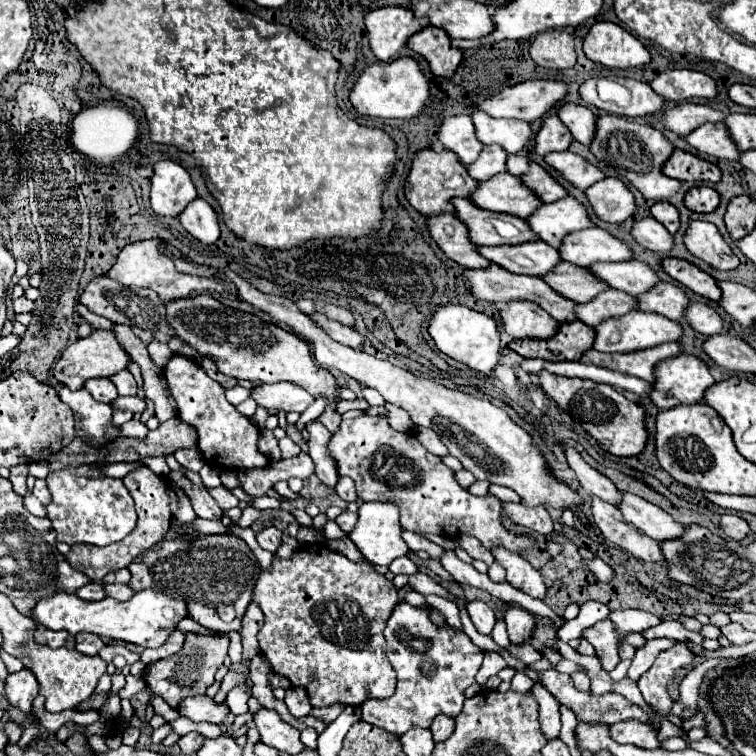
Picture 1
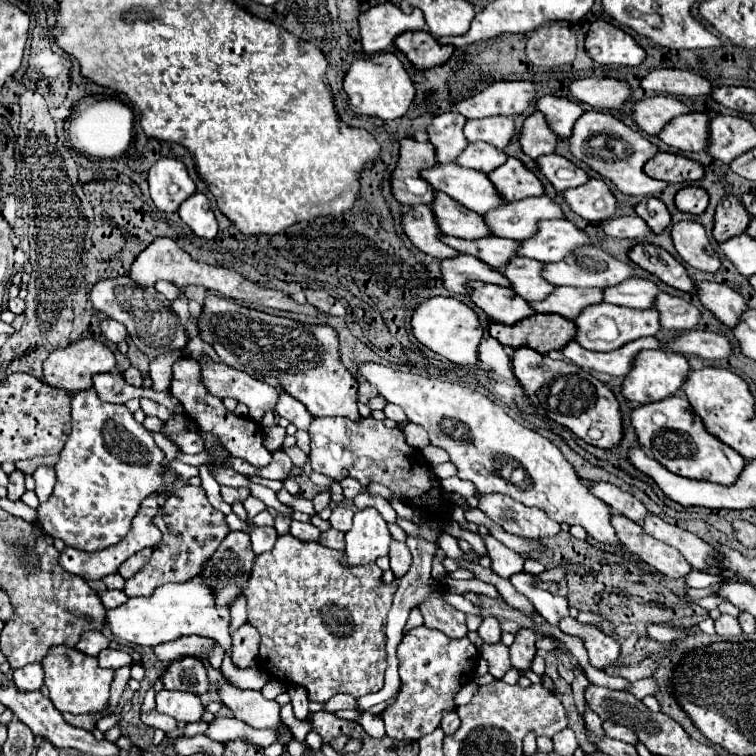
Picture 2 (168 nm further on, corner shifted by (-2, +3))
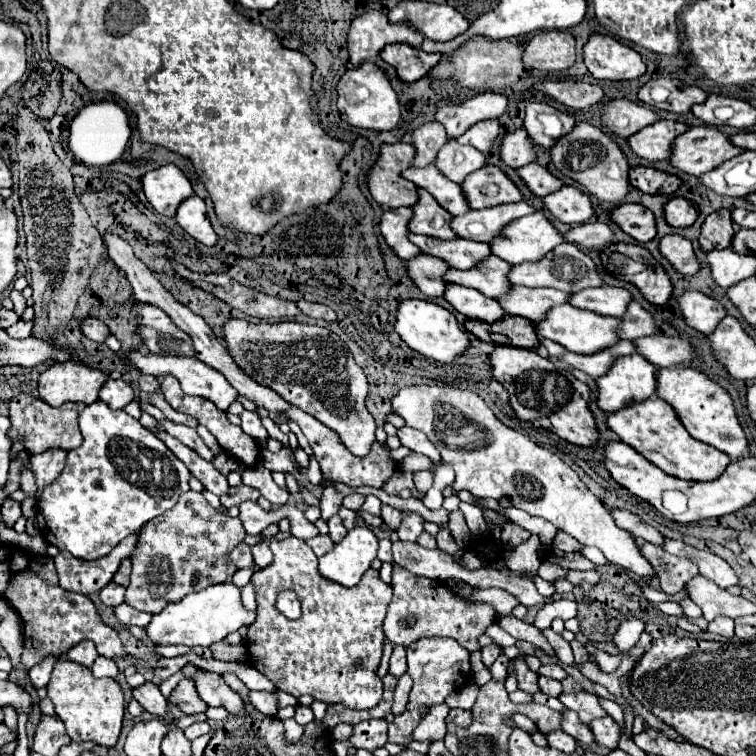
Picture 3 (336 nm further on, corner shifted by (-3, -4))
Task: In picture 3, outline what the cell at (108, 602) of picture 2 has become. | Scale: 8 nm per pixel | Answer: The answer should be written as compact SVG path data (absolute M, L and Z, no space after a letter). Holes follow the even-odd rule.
M126 602L120 604L120 606L116 606L114 614L116 614L118 622L124 624L124 626L146 626L146 622L150 622L150 618L152 618L152 614L138 612L136 608L128 606Z

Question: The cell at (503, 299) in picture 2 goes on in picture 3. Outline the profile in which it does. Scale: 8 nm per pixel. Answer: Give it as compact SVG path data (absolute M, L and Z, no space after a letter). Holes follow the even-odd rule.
M448 284L444 298L466 318L476 318L482 322L498 322L500 318L508 316L508 314L504 314L502 306L496 300L486 298L478 290L472 290L466 286Z

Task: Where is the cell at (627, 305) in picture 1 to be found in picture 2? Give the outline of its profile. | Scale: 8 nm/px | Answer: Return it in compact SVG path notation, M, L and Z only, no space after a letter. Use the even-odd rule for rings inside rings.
M555 287L547 299L539 303L529 303L535 313L555 313L565 319L575 319L579 309L603 301L601 289L577 289L577 287Z

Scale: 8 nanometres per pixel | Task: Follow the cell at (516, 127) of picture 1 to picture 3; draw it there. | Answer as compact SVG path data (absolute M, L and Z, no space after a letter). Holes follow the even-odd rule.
M486 120L486 122L478 122L472 128L466 130L466 134L462 134L460 138L456 138L460 144L470 144L474 148L478 148L480 152L490 152L496 138L500 134L500 124L498 120Z

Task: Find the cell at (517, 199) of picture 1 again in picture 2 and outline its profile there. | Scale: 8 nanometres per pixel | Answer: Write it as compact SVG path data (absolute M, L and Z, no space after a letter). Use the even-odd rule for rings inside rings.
M457 163L433 165L429 169L423 169L419 175L435 191L447 193L451 199L479 215L483 215L483 211L489 211L491 207L507 203L499 197L495 187L491 187L491 181L485 173L459 167Z

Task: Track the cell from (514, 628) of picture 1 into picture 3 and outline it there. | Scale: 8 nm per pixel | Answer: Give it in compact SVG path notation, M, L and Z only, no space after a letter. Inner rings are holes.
M516 658L512 662L514 662L514 676L518 680L518 688L524 690L524 692L534 694L538 690L538 674L528 668L524 658Z

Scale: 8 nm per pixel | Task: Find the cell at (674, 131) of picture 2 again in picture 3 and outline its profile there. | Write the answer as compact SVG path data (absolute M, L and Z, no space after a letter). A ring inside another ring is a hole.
M658 120L652 126L646 126L638 134L630 136L630 148L634 154L646 158L646 160L668 160L668 154L672 154L672 142L688 130L688 124L674 122L674 120Z

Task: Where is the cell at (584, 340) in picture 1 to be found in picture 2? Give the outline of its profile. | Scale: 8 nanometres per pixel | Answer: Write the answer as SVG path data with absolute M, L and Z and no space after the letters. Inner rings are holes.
M533 313L515 325L503 325L489 321L489 335L501 345L531 347L539 353L559 351L563 343L569 343L575 335L575 325L559 315Z

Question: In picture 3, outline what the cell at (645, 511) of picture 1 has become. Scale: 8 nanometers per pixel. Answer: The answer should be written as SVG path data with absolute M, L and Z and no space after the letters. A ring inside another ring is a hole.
M666 538L662 548L668 550L670 554L684 556L684 558L692 560L700 568L700 576L716 582L720 588L728 588L732 584L738 584L738 578L736 578L734 570L722 558L718 558L712 552L704 552L704 550L692 548L688 544L680 542L680 540L670 540L670 538Z

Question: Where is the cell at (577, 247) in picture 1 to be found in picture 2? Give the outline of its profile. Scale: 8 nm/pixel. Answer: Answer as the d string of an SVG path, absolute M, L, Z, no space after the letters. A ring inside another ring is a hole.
M547 219L539 221L537 233L533 237L521 241L521 245L517 247L517 255L549 263L567 257L571 251L575 251L575 247L581 245L591 245L591 241L571 221Z

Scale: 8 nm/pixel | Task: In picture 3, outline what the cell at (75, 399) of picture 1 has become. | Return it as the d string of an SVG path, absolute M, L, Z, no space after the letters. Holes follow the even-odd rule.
M96 400L80 410L78 424L84 442L74 452L68 452L62 474L44 490L36 506L36 520L48 544L54 544L82 560L98 560L110 554L128 534L138 532L146 522L170 510L178 502L178 496L188 490L190 472L160 438L124 410L108 410L104 402Z

